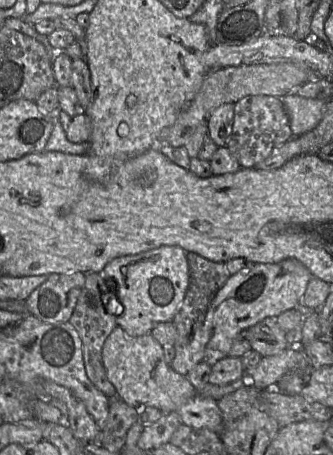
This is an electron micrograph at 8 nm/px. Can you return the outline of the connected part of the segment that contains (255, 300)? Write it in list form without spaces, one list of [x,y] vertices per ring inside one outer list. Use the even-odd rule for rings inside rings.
[[[287,258],[276,263],[256,263],[247,270],[230,275],[215,294],[207,311],[210,321],[210,338],[205,357],[209,364],[226,357],[240,331],[250,328],[267,317],[277,317],[282,312],[301,303],[309,280],[310,271],[297,259]]]

